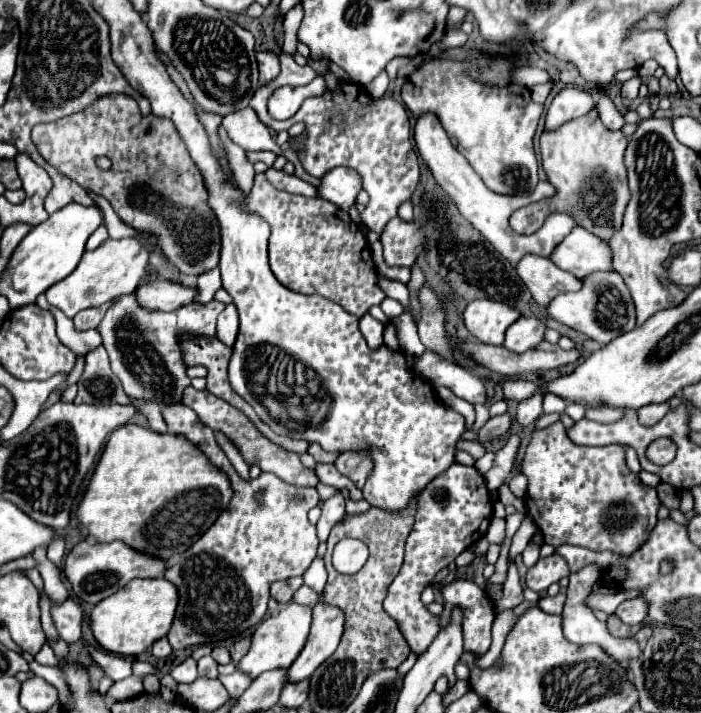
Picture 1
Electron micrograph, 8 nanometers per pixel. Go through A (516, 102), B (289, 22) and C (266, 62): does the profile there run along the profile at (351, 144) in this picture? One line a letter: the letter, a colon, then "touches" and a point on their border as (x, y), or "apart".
A: touches (407, 109)
B: touches (287, 52)
C: touches (276, 72)

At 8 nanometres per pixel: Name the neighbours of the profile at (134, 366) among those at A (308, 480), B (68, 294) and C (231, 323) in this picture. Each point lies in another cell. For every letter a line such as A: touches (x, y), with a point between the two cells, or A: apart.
A: touches (182, 393)
B: touches (121, 294)
C: touches (216, 320)

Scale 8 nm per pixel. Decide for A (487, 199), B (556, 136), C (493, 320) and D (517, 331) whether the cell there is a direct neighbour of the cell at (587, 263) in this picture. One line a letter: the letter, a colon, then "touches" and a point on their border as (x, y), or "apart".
A: touches (560, 240)
B: touches (591, 233)
C: apart
D: apart

